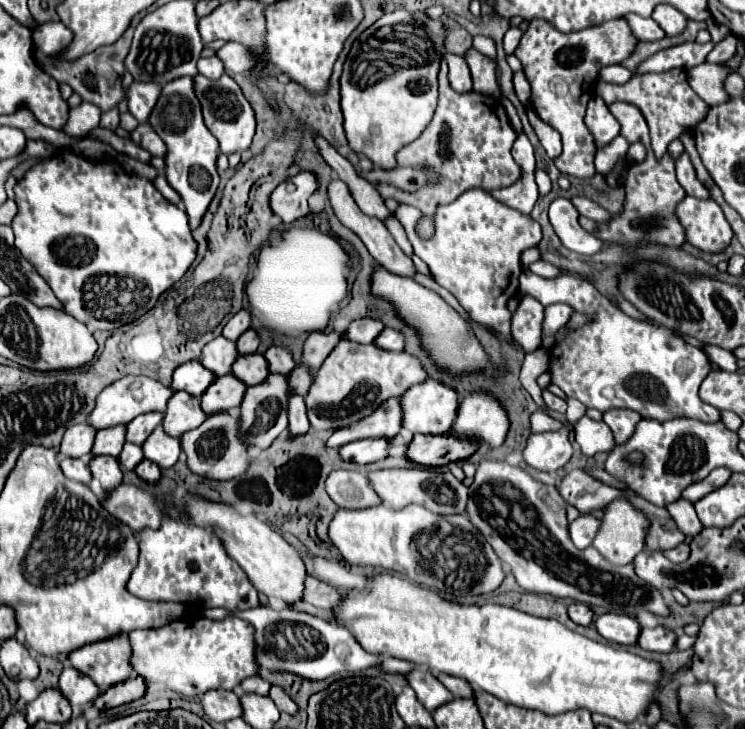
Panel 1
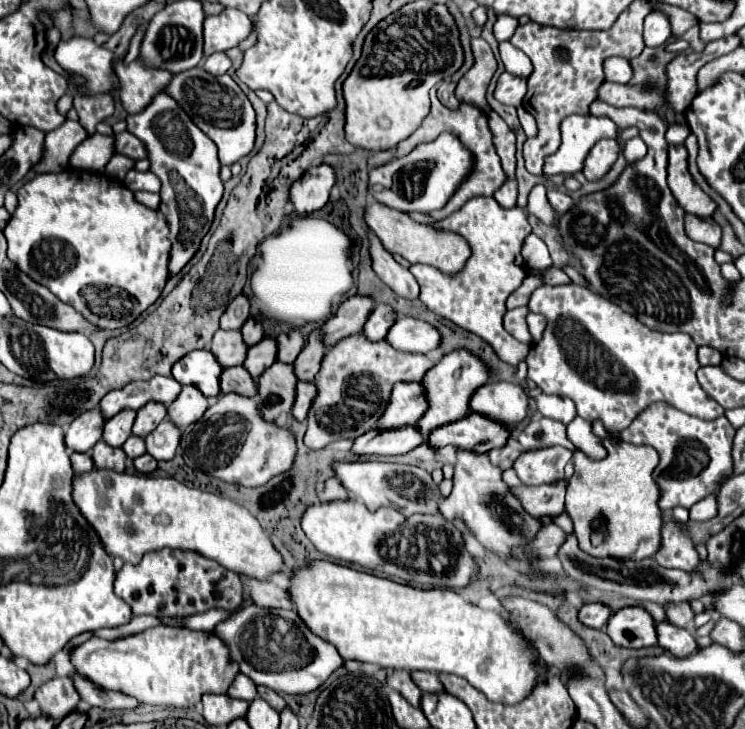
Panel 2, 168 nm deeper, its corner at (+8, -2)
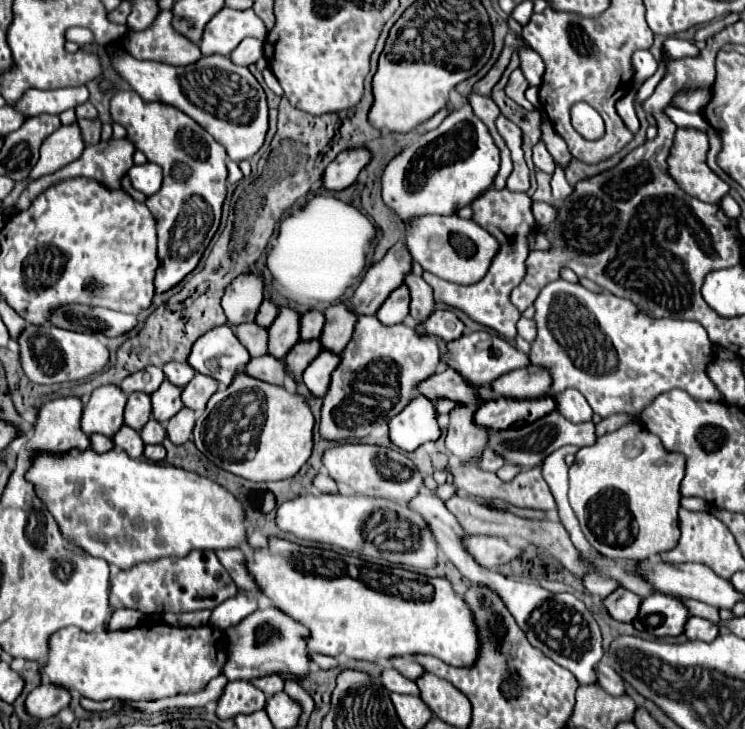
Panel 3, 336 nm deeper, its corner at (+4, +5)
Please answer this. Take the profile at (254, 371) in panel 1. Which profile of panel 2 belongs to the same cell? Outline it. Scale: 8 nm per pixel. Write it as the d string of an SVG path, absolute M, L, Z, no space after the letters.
M263 339L257 345L249 347L243 367L249 371L249 375L253 375L253 381L257 381L259 375L267 367L271 367L275 363L275 355L277 355L277 343L275 343L275 339Z

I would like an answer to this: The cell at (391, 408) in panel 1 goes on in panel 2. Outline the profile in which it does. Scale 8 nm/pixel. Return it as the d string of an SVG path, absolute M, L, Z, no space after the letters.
M397 383L381 419L377 421L377 429L383 431L413 425L425 413L425 409L427 401L421 383Z

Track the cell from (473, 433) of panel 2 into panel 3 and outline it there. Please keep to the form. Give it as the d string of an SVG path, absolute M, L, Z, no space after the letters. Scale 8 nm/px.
M551 396L543 398L529 398L529 400L513 400L513 398L491 398L485 400L479 410L475 412L475 422L491 428L491 430L505 430L505 428L519 428L547 416L555 410Z

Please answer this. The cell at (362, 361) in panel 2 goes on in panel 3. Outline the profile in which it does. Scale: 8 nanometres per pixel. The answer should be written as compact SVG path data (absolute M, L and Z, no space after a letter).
M359 316L351 342L341 354L341 364L331 376L331 386L323 398L319 432L325 440L363 438L373 424L383 424L397 416L417 394L417 384L433 376L439 368L439 348L429 336L421 336L405 324L385 326L377 316Z

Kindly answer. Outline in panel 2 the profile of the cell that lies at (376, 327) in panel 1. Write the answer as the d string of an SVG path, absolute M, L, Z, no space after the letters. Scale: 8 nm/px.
M377 305L371 315L367 317L367 323L363 327L363 335L369 341L381 341L385 339L389 327L395 323L395 313L391 307L387 305Z

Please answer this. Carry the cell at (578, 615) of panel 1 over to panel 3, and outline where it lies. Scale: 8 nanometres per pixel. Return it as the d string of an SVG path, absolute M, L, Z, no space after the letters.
M617 588L613 594L609 594L603 604L607 606L609 614L619 620L619 622L633 622L637 618L639 606L641 606L641 598L637 594L633 594L627 588Z

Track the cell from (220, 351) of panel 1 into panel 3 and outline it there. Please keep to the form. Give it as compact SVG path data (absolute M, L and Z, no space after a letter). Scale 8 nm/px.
M251 322L251 324L235 326L235 332L237 338L243 342L243 346L249 350L251 358L259 358L267 354L267 340L269 340L267 328L261 328L255 322Z

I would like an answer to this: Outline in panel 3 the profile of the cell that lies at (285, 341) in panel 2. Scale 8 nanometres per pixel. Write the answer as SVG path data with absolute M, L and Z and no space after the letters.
M309 310L301 316L301 338L311 340L319 338L325 324L325 314L321 310Z

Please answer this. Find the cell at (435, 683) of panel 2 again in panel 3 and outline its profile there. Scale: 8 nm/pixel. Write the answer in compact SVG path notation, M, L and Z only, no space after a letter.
M395 656L393 660L389 660L393 668L397 668L405 678L409 680L417 680L425 670L411 658L411 656Z

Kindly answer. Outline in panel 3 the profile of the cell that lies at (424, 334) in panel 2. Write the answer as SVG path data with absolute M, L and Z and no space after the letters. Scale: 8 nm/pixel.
M435 310L425 324L417 326L417 330L421 334L431 334L431 336L441 336L441 340L451 342L457 340L459 336L463 336L465 324L455 316L455 312L451 310Z

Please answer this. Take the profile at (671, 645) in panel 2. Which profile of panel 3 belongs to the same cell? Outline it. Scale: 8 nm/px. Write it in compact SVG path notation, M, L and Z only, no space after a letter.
M689 618L687 626L685 626L685 636L689 640L703 640L703 642L713 642L719 634L719 626L705 620L705 618Z

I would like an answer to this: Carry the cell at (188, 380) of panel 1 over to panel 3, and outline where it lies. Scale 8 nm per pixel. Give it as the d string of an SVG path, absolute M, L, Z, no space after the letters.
M223 324L203 334L191 350L187 362L201 374L213 376L223 386L229 386L237 370L243 370L249 362L249 352L233 336L233 328Z

